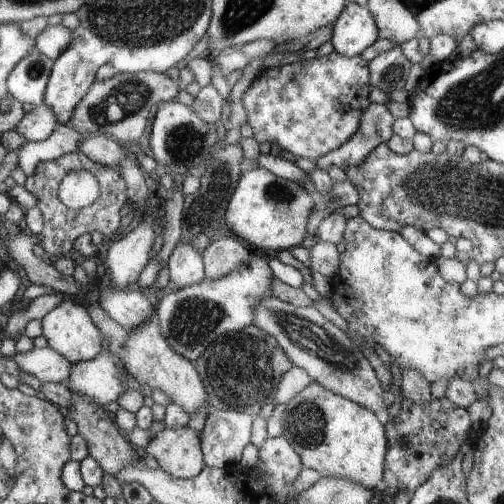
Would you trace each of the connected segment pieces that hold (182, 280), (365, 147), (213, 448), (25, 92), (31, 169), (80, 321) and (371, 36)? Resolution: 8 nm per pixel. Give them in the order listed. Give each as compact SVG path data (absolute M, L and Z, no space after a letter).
M180 240L170 255L166 267L175 290L199 283L205 276L204 256L198 252L192 242Z
M370 104L369 110L362 115L361 127L356 134L340 148L318 159L317 164L325 167L334 164L342 170L348 166L360 166L374 148L392 138L394 121L384 104Z
M212 406L201 432L204 465L237 465L242 458L242 450L250 443L254 419L246 412L224 411Z
M33 50L22 58L10 72L7 88L10 96L24 104L28 102L36 107L44 103L44 92L54 61Z
M70 123L58 125L46 140L24 142L18 149L18 162L26 176L32 176L40 162L58 160L66 154L78 151L81 134Z
M67 298L60 301L60 304L51 310L41 320L44 338L48 342L48 347L56 350L58 354L62 354L68 362L72 364L94 360L100 355L100 342L102 336L96 328L96 322L90 313L86 310L85 305L78 304L76 298Z
M351 1L335 20L330 41L334 51L353 57L362 54L379 38L377 21L370 9Z

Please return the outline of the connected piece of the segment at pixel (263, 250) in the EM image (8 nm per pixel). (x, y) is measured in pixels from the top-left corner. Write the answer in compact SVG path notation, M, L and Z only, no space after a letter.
M254 166L249 171L242 171L223 222L232 234L254 246L256 253L274 256L279 251L291 251L309 242L309 218L316 206L315 198L297 181L286 180L264 167Z

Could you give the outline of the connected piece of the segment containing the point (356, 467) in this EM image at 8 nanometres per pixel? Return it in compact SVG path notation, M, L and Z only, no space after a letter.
M312 381L286 403L282 422L283 435L292 442L305 468L312 468L324 477L346 478L360 482L368 490L378 490L389 442L386 442L384 426L372 410Z

